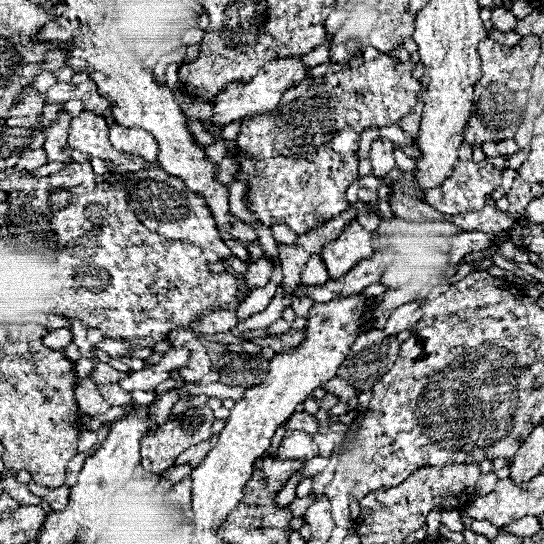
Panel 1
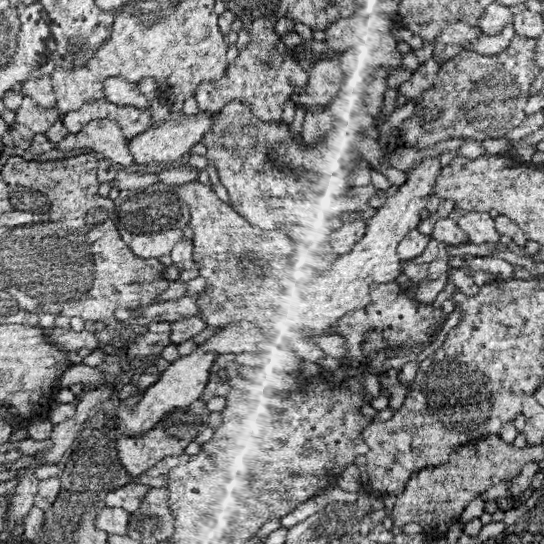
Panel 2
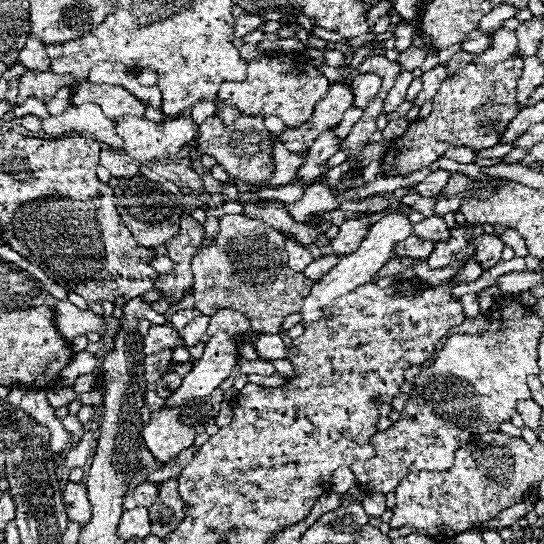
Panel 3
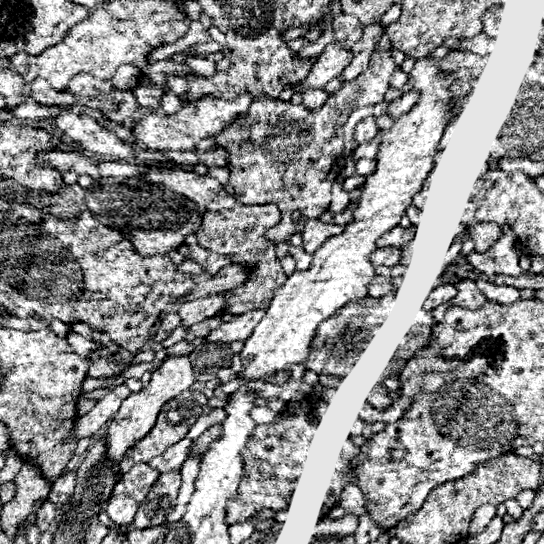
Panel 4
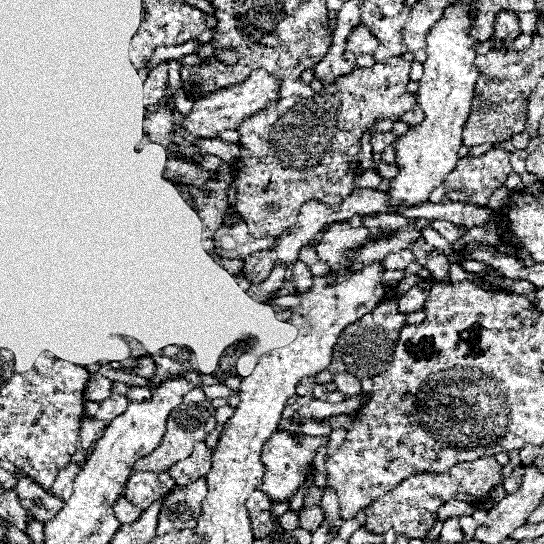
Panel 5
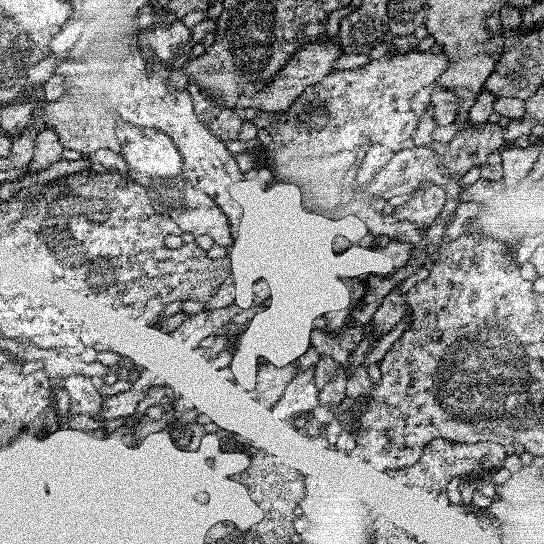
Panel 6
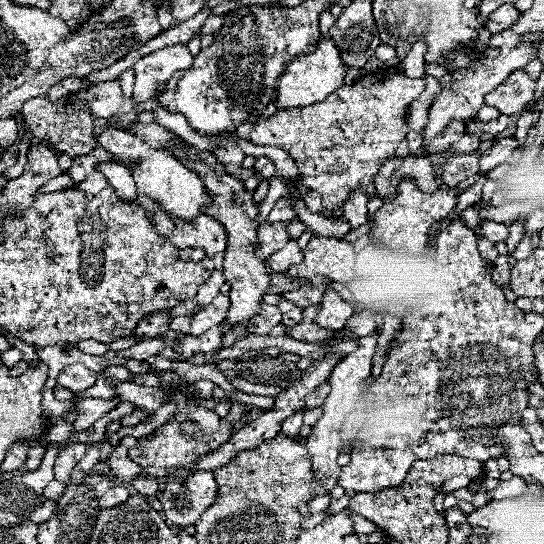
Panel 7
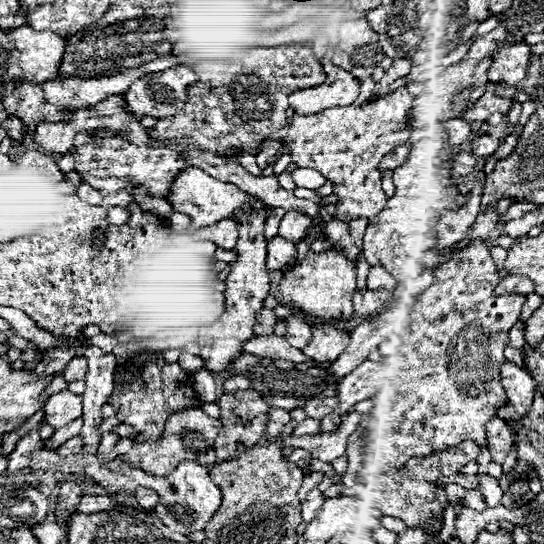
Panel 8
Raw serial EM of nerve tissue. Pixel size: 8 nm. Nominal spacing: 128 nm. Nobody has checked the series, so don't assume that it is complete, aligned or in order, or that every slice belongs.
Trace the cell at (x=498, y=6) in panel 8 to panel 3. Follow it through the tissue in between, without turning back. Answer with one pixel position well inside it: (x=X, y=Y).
(x=476, y=43)

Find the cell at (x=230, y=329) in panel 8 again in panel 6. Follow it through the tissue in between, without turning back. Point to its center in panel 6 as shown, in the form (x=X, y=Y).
(x=144, y=99)

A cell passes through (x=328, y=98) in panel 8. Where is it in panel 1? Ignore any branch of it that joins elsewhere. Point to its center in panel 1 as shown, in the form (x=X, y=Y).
(x=261, y=95)

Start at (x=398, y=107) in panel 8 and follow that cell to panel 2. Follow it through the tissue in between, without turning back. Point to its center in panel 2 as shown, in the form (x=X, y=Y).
(x=269, y=199)

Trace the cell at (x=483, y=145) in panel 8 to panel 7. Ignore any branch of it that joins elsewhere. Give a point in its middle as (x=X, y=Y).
(x=503, y=152)

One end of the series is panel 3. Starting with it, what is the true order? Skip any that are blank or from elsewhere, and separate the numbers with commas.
3, 2, 4, 5, 1, 6, 7, 8

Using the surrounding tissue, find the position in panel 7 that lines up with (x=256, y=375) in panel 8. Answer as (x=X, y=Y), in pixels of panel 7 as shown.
(x=262, y=369)

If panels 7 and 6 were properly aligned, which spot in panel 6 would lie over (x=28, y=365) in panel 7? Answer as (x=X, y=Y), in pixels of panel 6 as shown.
(x=22, y=374)

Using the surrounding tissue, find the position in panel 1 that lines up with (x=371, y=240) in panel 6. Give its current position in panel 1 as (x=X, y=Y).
(x=369, y=262)

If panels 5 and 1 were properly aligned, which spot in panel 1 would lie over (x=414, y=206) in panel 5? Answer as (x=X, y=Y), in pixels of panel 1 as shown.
(x=419, y=212)

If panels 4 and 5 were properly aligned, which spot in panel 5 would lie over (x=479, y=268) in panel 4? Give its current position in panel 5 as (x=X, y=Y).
(x=463, y=258)

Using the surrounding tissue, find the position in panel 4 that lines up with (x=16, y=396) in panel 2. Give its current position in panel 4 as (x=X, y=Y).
(x=34, y=402)

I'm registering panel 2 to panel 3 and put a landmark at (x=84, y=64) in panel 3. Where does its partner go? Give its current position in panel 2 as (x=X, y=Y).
(x=84, y=85)

